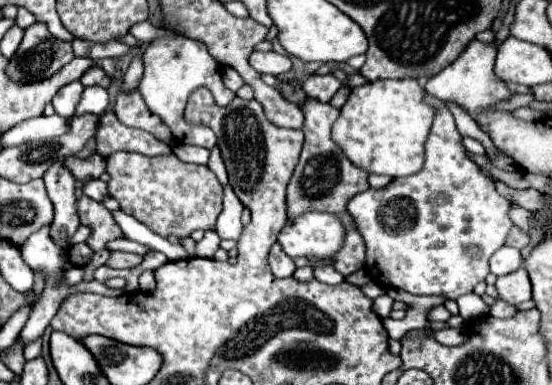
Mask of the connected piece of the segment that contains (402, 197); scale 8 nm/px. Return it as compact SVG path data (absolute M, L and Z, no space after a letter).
M427 95L427 101L437 109L437 117L425 143L423 169L411 177L397 177L387 187L367 189L355 195L347 203L347 213L353 217L365 241L365 269L375 283L383 287L391 285L413 295L445 295L447 299L457 299L459 295L471 293L473 287L489 275L489 259L505 245L505 237L513 225L507 217L511 203L495 191L495 185L467 157L467 149L461 143L463 137L443 101L431 95Z

